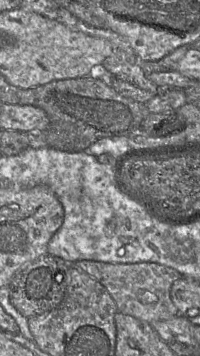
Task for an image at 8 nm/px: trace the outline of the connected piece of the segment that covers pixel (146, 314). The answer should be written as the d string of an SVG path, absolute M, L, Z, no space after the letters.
M82 260L70 265L100 282L115 301L118 312L148 323L169 320L179 315L171 298L173 283L183 277L176 269L154 262L120 264Z

